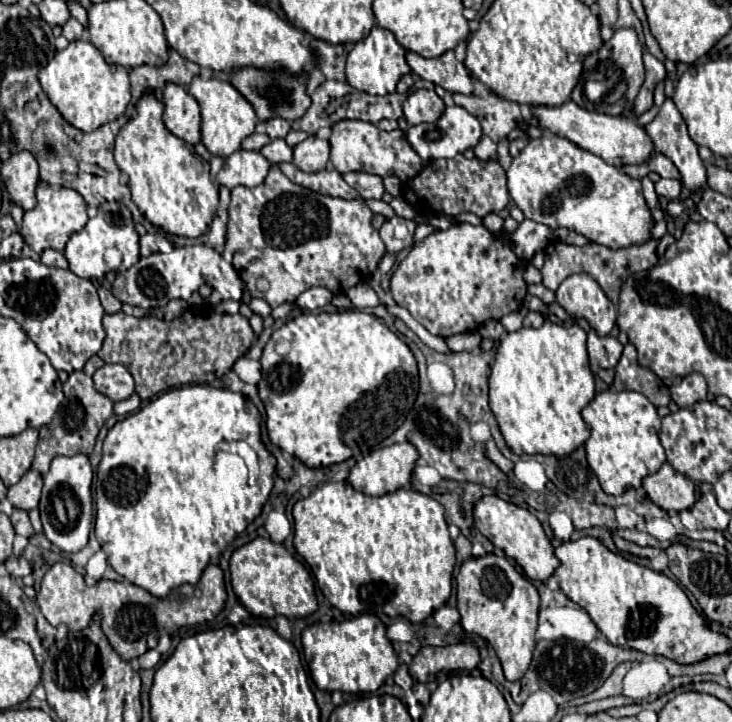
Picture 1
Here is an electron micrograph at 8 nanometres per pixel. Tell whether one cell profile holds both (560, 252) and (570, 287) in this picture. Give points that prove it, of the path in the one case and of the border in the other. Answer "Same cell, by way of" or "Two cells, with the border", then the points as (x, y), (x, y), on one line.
Two cells, with the border (555, 291), (557, 291), (557, 288), (559, 288), (565, 278), (573, 274), (587, 273), (597, 281), (597, 284), (601, 286), (607, 298), (609, 298)

